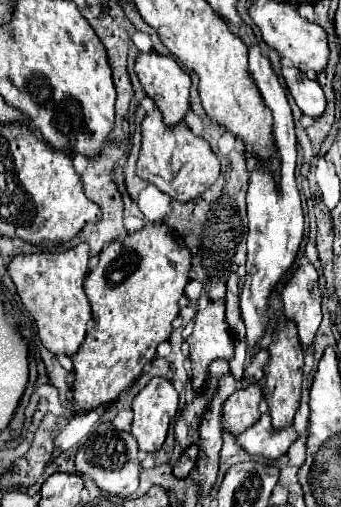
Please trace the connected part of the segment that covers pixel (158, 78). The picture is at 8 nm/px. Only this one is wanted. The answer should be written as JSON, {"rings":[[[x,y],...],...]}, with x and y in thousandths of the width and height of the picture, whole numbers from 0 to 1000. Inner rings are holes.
{"rings":[[[411,107],[399,114],[393,138],[411,154],[416,174],[428,178],[428,185],[457,201],[457,209],[469,213],[481,241],[493,249],[516,249],[528,241],[540,241],[545,221],[557,217],[557,170],[563,170],[563,154],[522,130],[516,118],[504,118],[499,110],[475,110],[475,107]]]}

